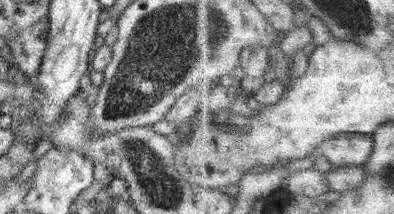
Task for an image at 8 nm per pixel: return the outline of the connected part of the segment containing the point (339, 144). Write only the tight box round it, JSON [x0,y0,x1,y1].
[318,133,376,166]

